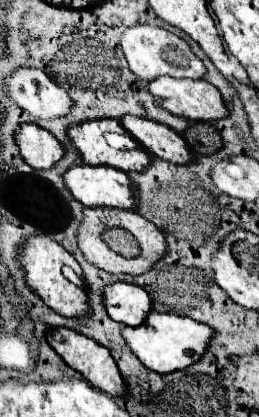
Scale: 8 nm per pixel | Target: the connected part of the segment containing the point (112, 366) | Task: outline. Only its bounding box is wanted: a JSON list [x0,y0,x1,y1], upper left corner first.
[48,327,126,397]

